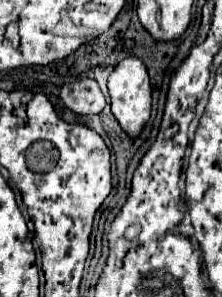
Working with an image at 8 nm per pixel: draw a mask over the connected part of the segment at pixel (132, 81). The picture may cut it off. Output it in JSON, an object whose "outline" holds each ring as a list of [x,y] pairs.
{"outline":[[[127,57],[123,59],[113,73],[109,75],[109,95],[111,95],[111,111],[115,115],[115,119],[119,121],[121,129],[133,139],[139,137],[143,127],[147,125],[149,117],[151,117],[151,83],[149,83],[149,75],[145,65],[141,63],[141,59],[137,57]]]}

